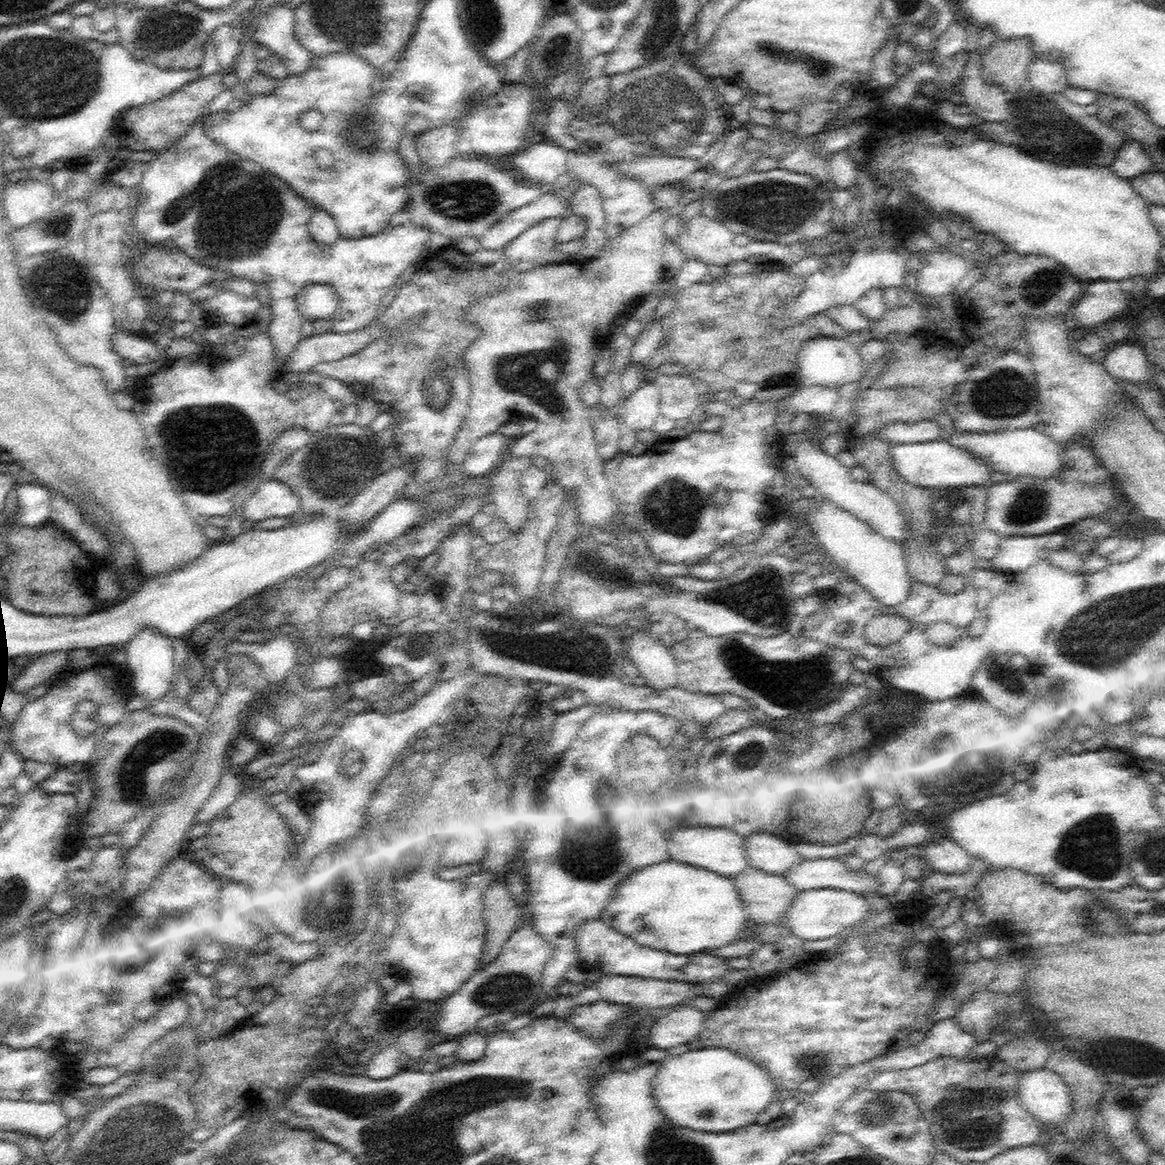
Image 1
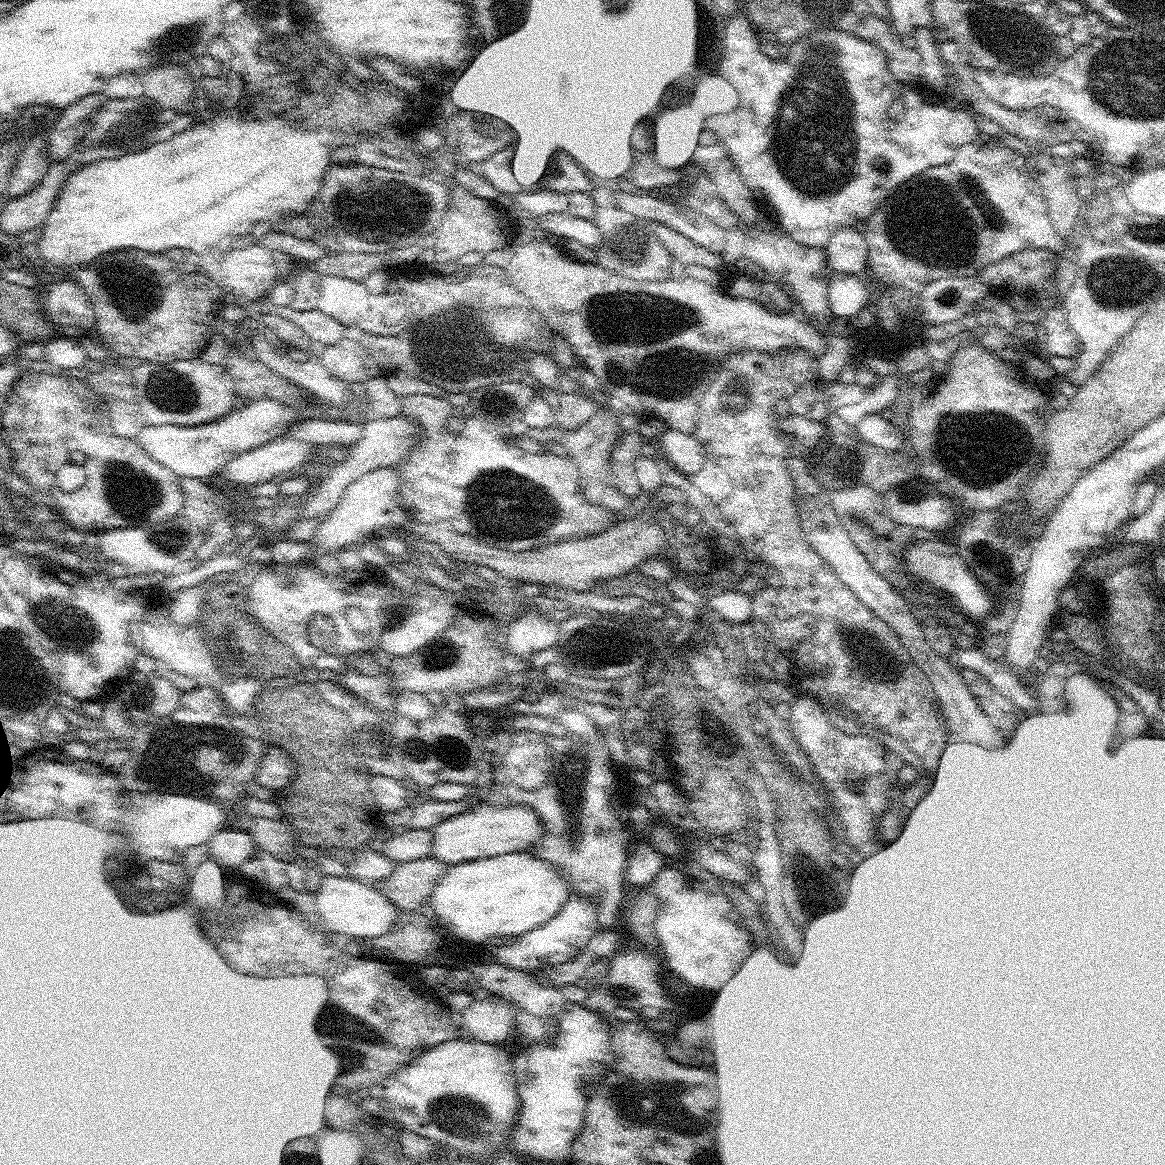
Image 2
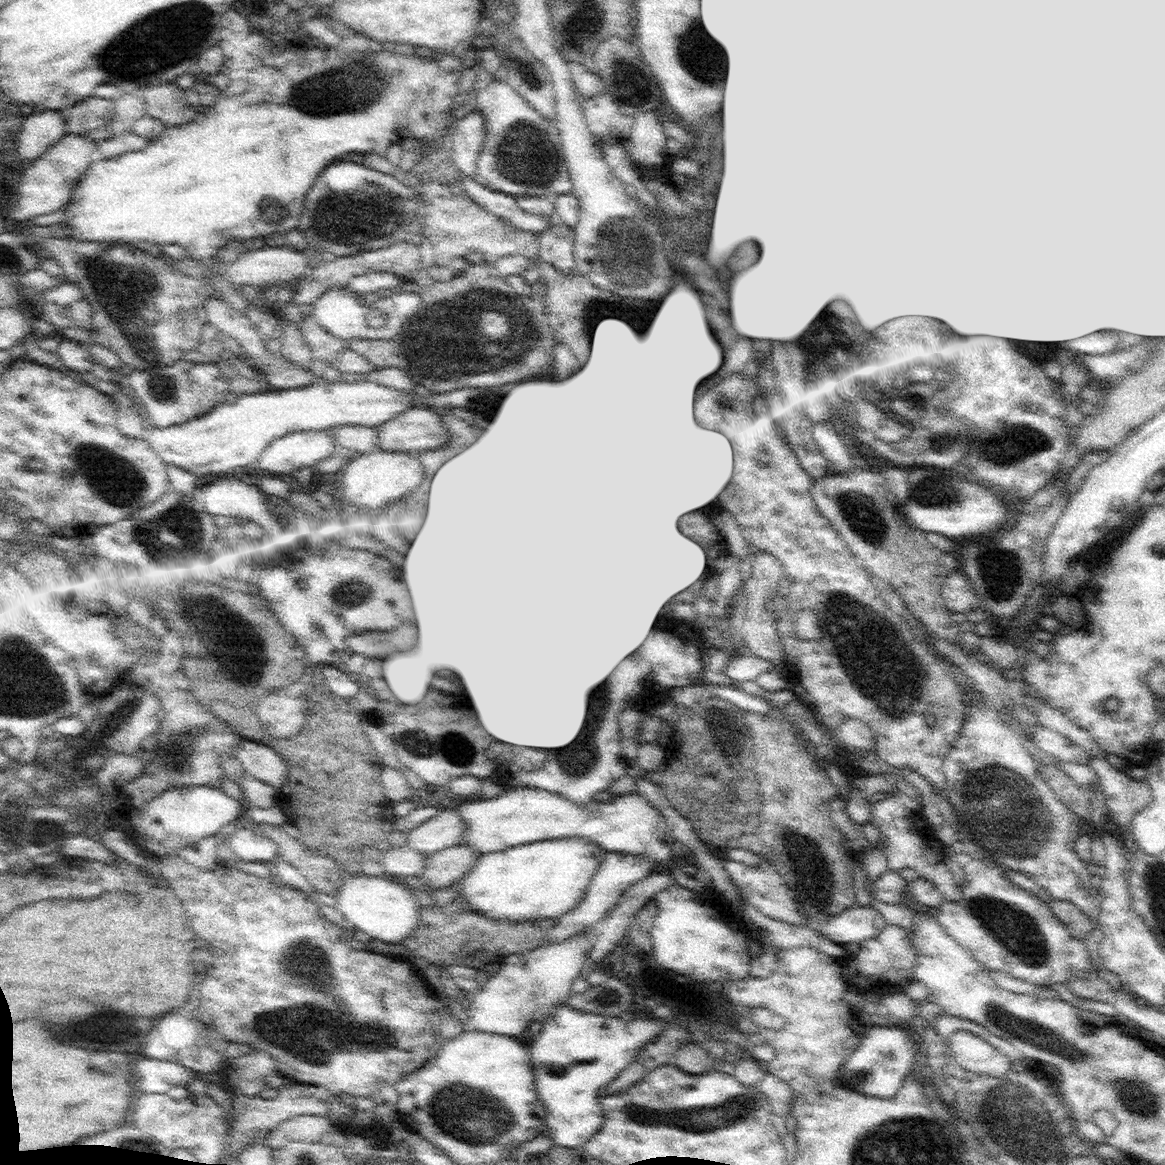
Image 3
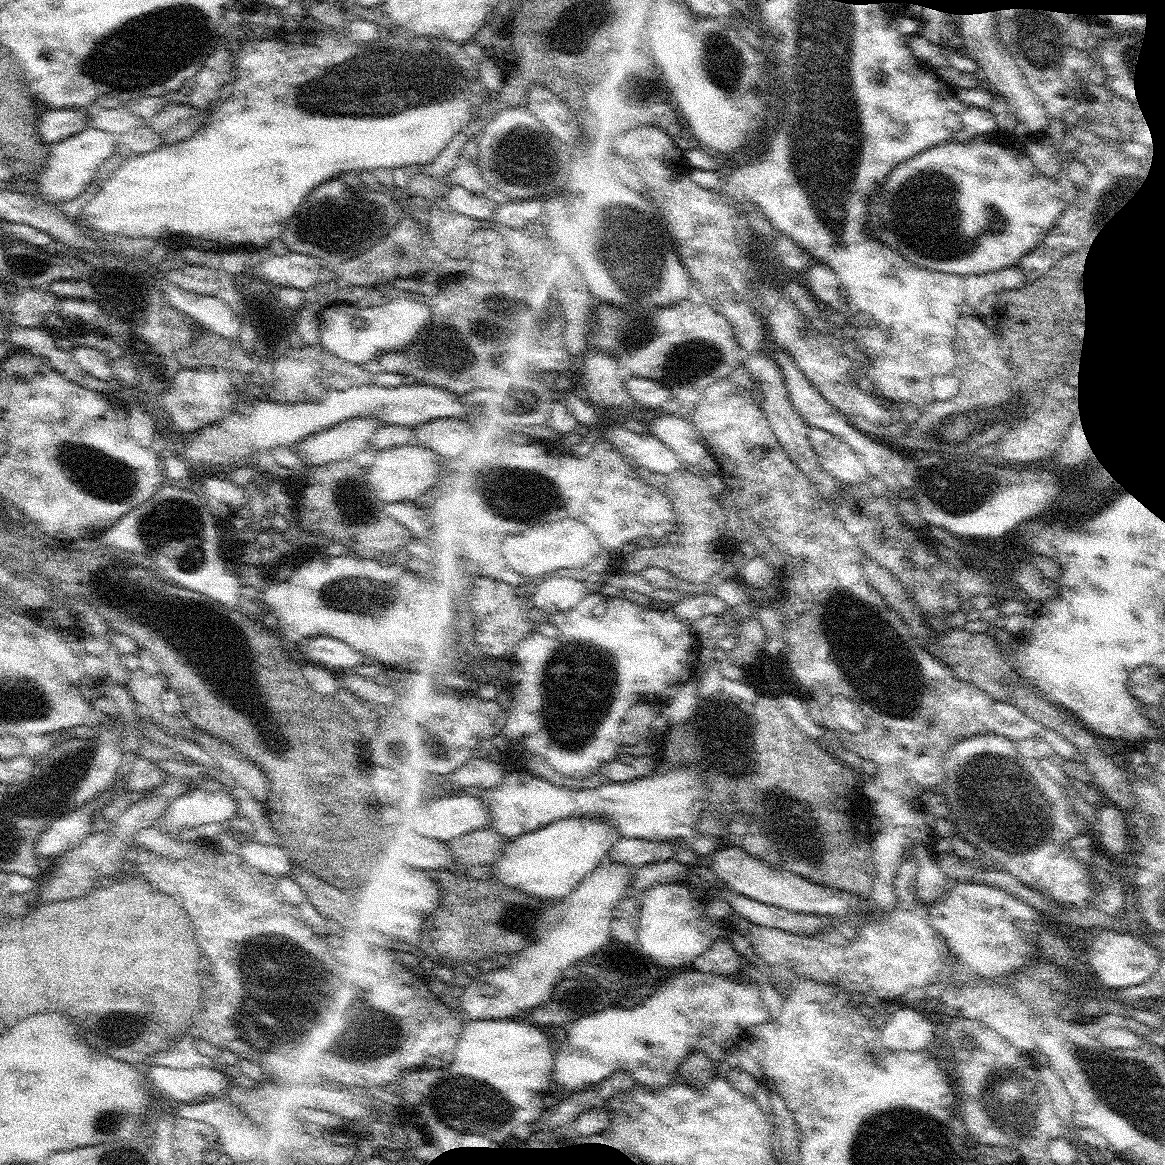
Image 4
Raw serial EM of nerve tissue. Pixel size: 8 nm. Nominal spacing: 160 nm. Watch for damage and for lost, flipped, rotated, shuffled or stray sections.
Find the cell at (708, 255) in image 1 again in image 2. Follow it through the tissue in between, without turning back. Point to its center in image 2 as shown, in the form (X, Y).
(473, 224)

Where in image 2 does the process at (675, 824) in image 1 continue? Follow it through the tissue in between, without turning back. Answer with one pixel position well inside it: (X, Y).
(429, 816)

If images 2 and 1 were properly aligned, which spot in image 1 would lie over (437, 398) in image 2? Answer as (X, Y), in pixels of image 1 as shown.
(737, 396)

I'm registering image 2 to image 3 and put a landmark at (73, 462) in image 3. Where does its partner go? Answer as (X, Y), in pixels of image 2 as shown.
(79, 460)

